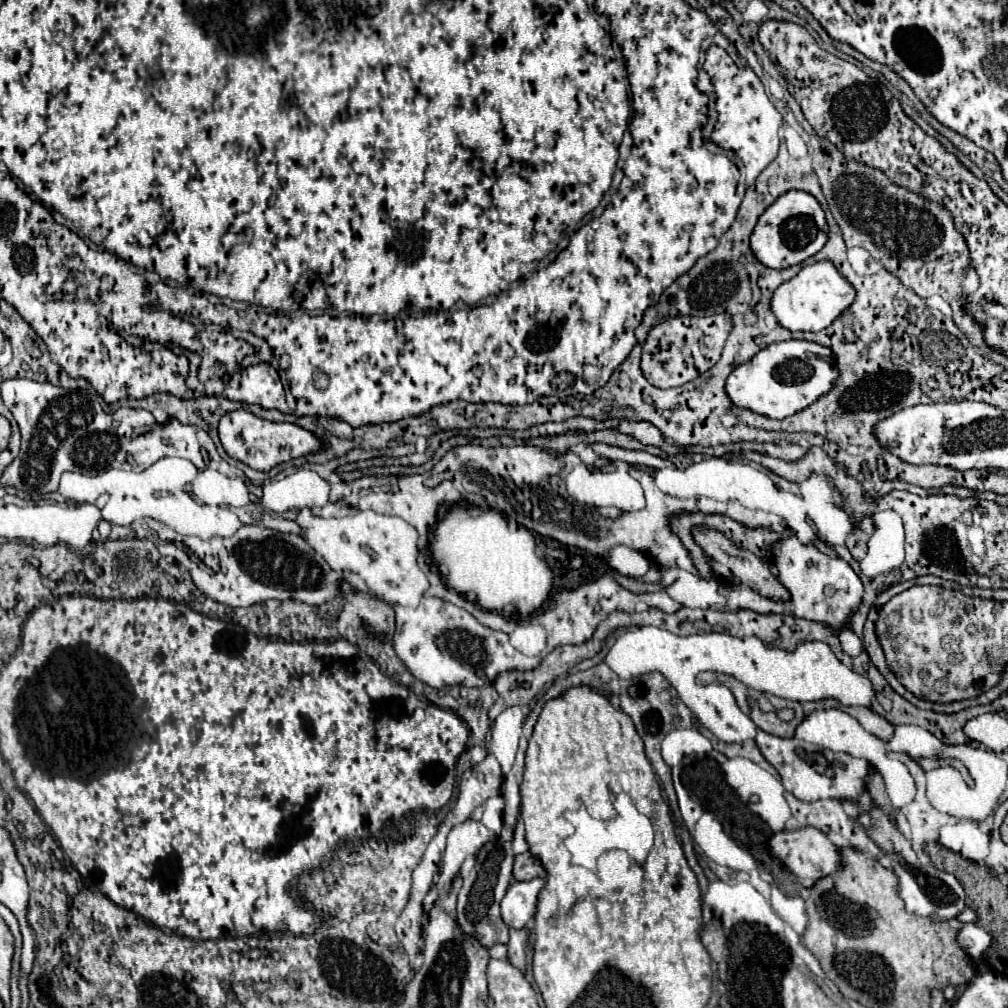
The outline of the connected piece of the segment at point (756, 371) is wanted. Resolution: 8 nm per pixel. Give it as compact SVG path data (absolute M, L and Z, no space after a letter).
M788 340L774 342L762 348L748 362L736 366L726 378L724 390L734 406L752 410L766 418L782 420L816 402L820 394L826 394L832 388L834 380L836 366L828 348L806 340Z

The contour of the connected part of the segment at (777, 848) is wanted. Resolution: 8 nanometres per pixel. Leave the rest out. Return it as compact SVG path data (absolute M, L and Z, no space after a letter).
M812 826L794 830L794 832L788 832L788 830L776 832L770 840L770 846L772 846L772 852L790 868L790 872L796 876L797 881L799 878L820 880L822 876L836 874L842 868L840 848L834 846L824 832L820 832Z

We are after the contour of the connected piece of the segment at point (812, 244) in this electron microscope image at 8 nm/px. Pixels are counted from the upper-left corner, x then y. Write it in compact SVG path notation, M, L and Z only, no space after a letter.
M790 190L762 212L750 236L750 248L758 262L762 262L768 268L782 270L800 264L806 258L820 252L826 244L826 238L828 226L818 200L806 192Z

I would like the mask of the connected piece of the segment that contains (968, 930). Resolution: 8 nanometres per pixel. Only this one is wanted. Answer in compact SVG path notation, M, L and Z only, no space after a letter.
M964 924L960 934L958 934L958 942L970 954L970 958L978 960L978 958L986 956L988 948L992 944L992 936L988 932L984 932L982 928L978 928L978 926Z

